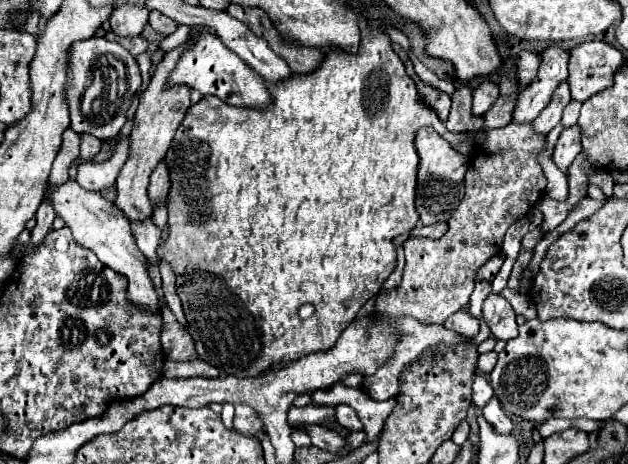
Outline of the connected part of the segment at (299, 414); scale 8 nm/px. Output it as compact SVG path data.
M306 405L306 407L290 407L288 411L288 425L300 427L300 425L312 425L312 423L326 423L328 419L334 421L334 431L340 435L348 435L346 429L342 429L334 419L334 407L322 407L322 405Z

